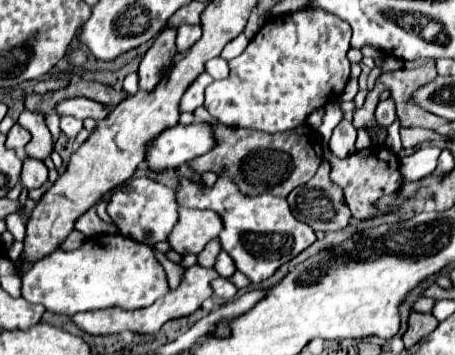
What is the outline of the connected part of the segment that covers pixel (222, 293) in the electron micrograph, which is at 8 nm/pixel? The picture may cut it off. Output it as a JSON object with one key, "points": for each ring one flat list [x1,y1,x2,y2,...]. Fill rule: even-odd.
{"points":[[218,277,218,279,214,279,212,281,212,289,214,289,214,295,218,295,218,297,222,297,222,299,232,299,234,295,236,295,236,287,228,281,228,279,224,279,224,277]]}

